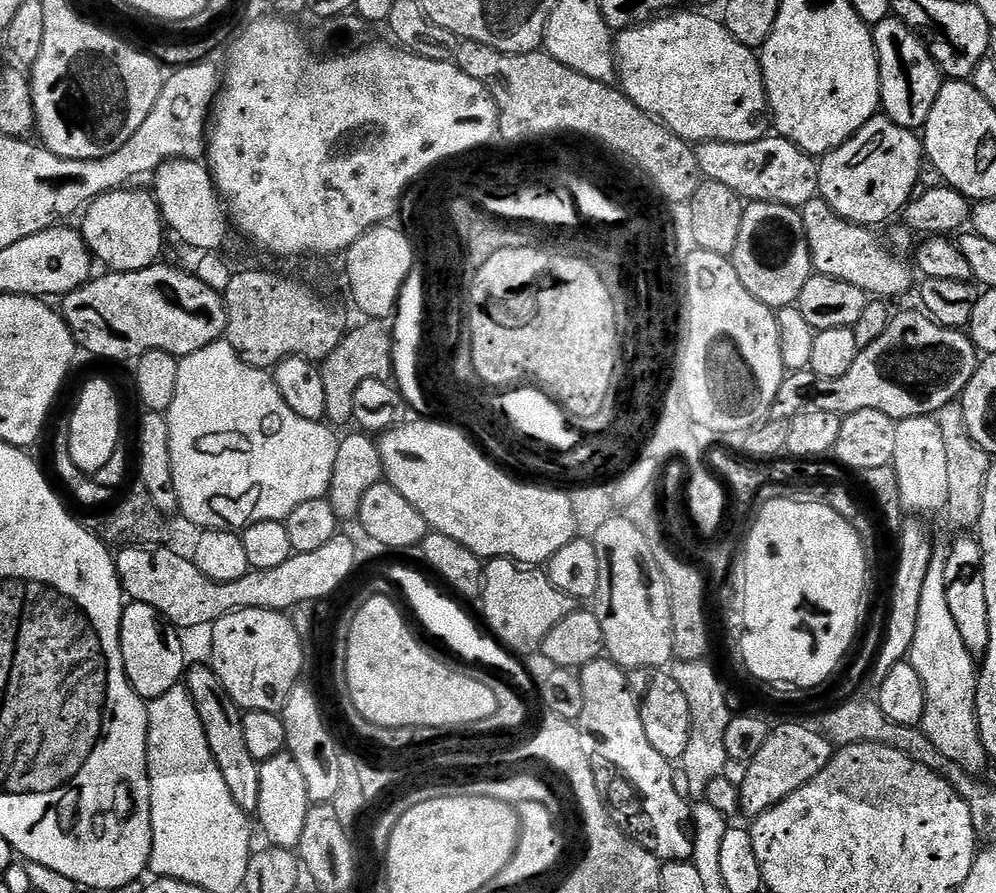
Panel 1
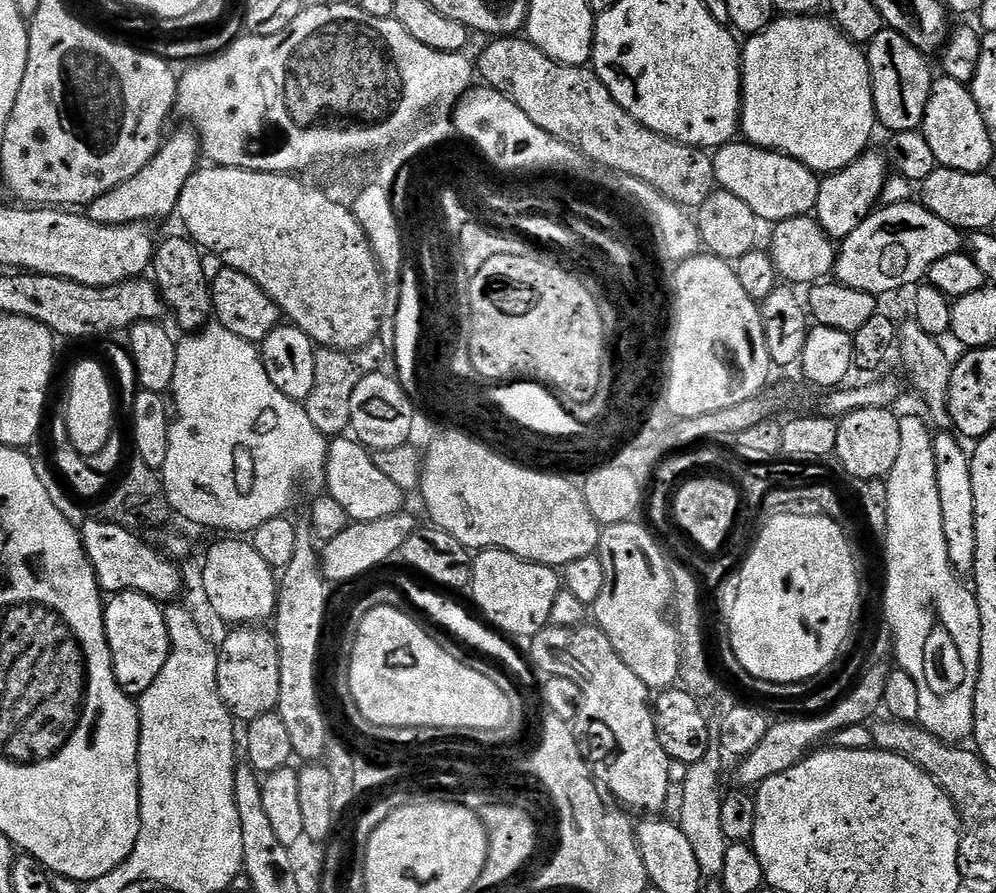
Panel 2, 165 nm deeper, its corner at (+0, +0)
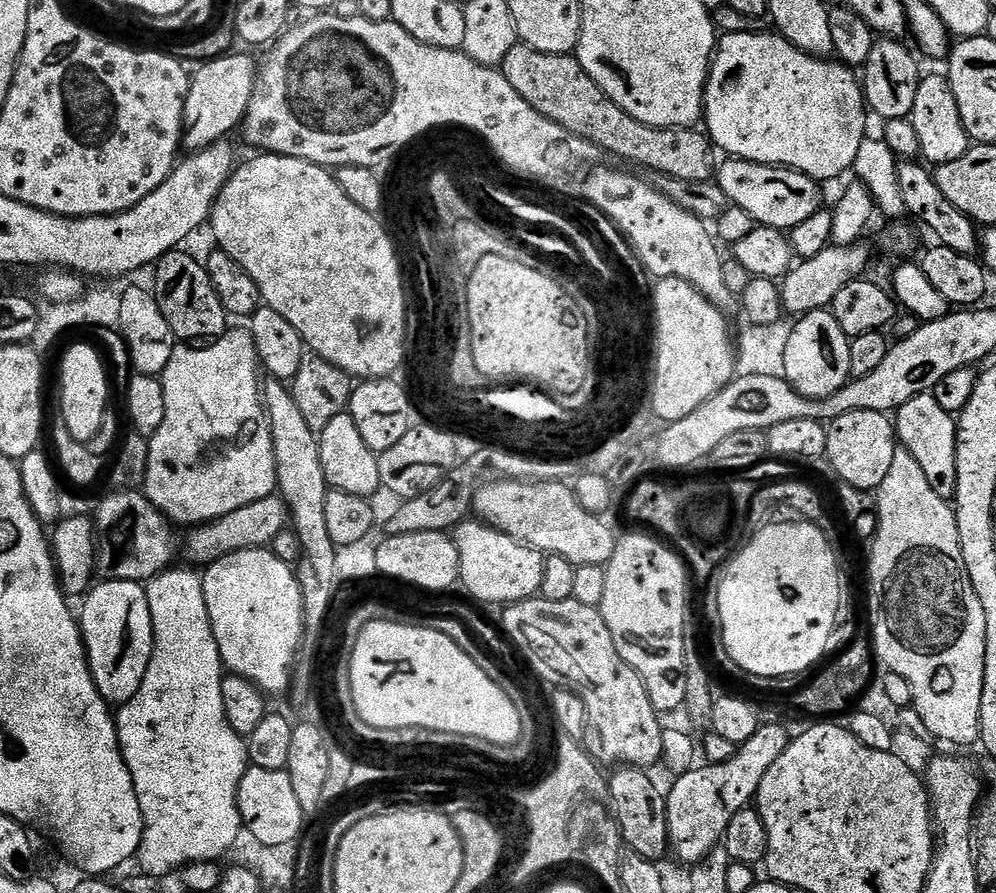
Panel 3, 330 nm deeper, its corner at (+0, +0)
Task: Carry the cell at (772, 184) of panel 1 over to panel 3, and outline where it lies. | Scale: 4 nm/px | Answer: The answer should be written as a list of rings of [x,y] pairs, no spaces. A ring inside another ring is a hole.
[[[724,158],[719,161],[718,167],[714,173],[715,183],[719,184],[722,194],[726,194],[729,205],[734,208],[746,210],[750,218],[756,220],[757,225],[765,228],[779,228],[781,230],[790,230],[806,218],[810,218],[815,212],[821,211],[820,192],[817,181],[811,180],[806,174],[795,172],[792,168],[782,168],[775,164],[759,164],[749,160],[738,160],[735,158]]]

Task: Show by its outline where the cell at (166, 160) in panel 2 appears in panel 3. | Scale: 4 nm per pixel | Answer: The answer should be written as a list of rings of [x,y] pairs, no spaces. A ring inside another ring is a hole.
[[[229,54],[217,60],[206,60],[199,65],[197,72],[190,76],[186,102],[184,103],[184,138],[182,148],[185,153],[199,152],[211,144],[221,143],[232,131],[244,123],[250,98],[256,85],[257,61],[248,56]]]

